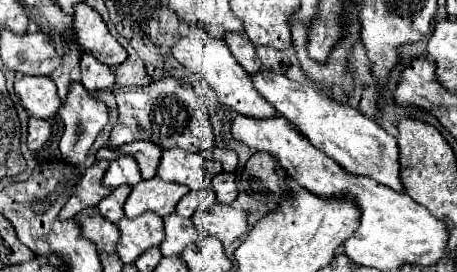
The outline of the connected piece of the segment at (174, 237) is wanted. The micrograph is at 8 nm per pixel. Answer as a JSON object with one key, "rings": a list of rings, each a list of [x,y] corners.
{"rings":[[[169,214],[163,218],[165,220],[165,240],[159,246],[163,256],[175,256],[181,254],[181,250],[195,242],[201,234],[193,226],[191,218],[181,218],[177,214]]]}

